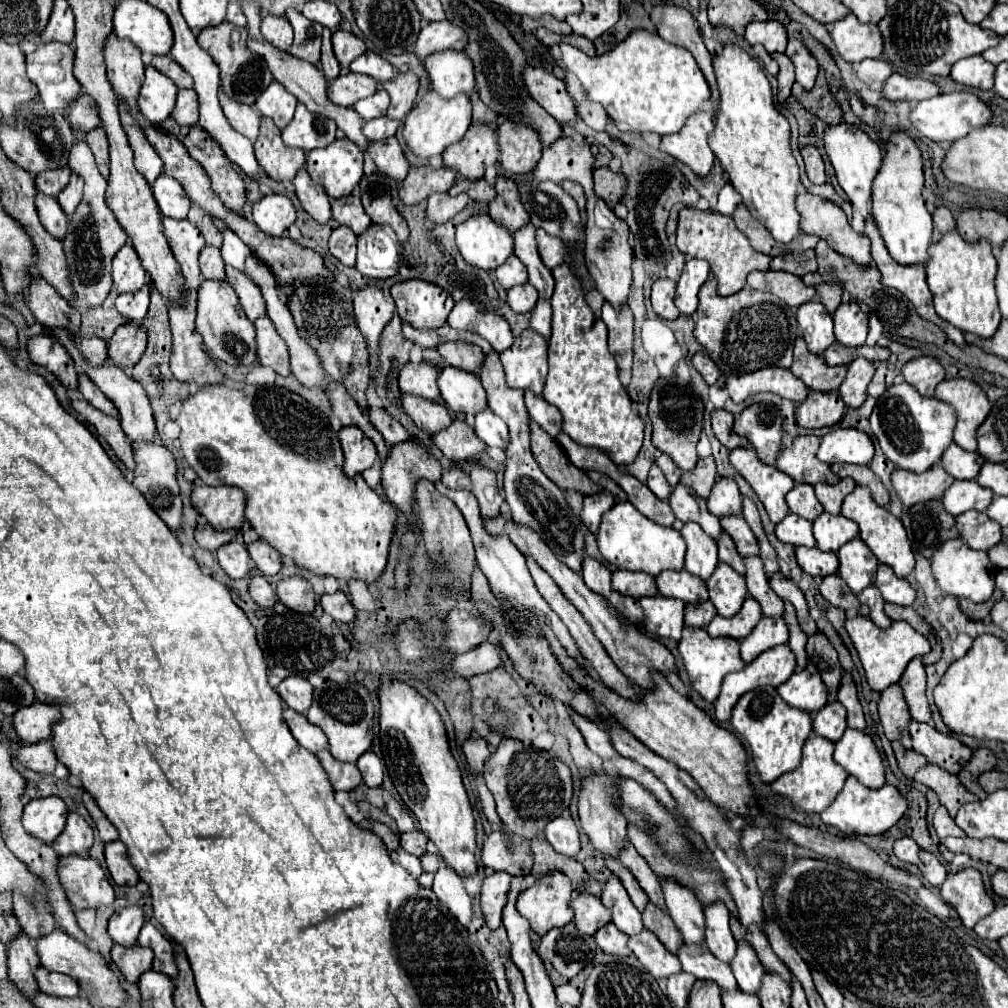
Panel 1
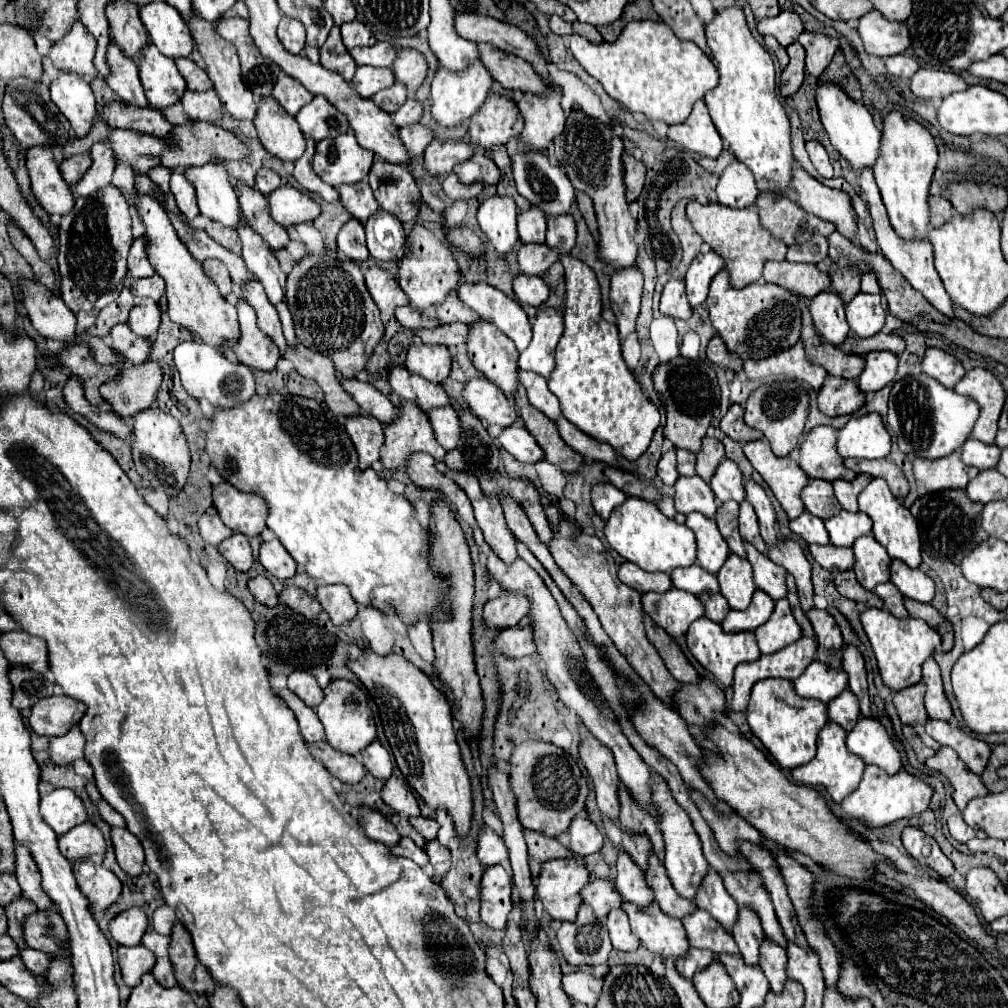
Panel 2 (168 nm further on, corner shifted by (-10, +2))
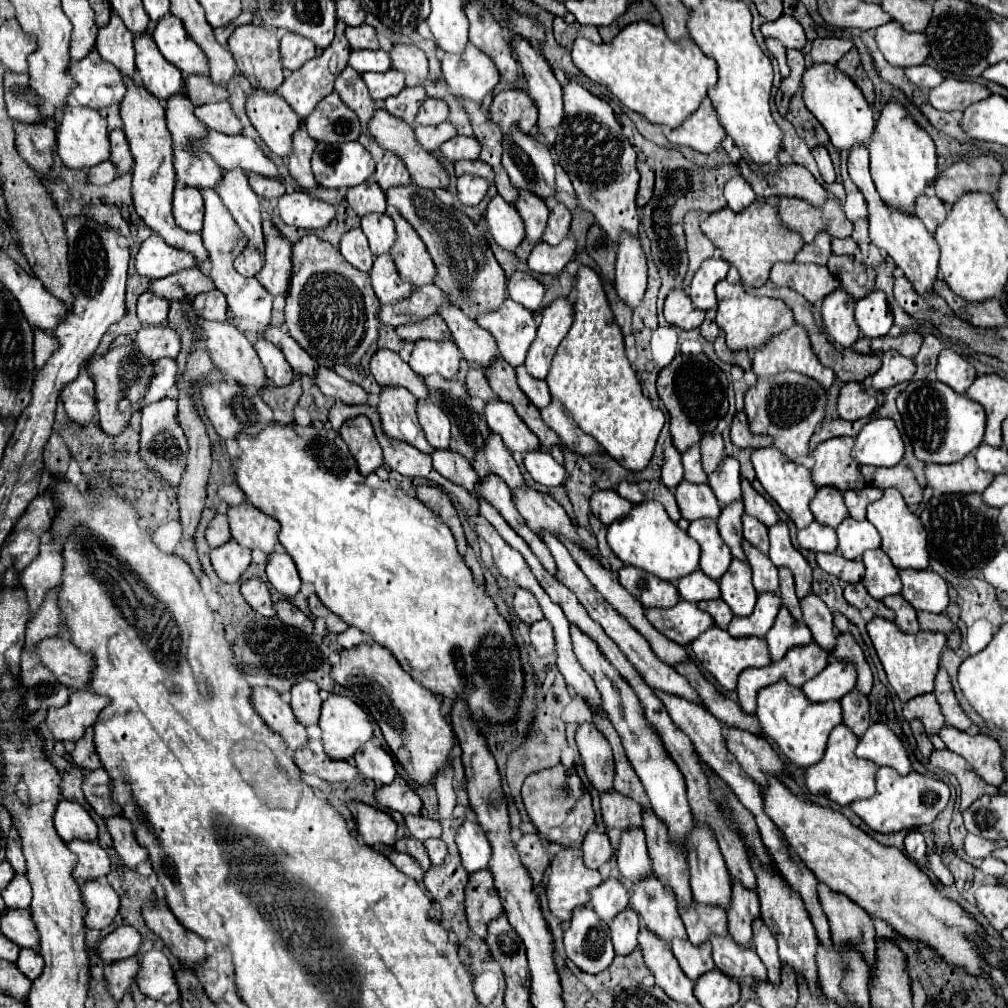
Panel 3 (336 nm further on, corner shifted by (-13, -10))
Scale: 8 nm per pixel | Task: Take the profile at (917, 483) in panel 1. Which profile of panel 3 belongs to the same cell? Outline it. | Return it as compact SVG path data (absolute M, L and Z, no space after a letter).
M968 454L962 462L954 464L928 464L926 482L934 490L934 494L958 494L958 492L984 492L984 488L992 482L992 474L982 472L976 466L974 454Z

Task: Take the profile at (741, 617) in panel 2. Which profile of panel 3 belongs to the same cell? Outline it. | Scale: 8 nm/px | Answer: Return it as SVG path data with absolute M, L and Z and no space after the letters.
M758 594L758 602L756 602L756 608L750 616L734 616L730 626L728 626L728 632L730 636L734 638L748 638L748 636L756 636L756 638L764 638L766 632L772 628L774 620L776 620L776 614L782 606L782 600L778 594Z

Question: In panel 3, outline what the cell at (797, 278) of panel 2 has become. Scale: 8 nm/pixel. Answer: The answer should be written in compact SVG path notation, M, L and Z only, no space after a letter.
M778 262L770 270L770 280L776 286L786 286L802 294L810 304L822 300L830 292L838 290L838 280L828 272L826 266L816 264L794 264Z

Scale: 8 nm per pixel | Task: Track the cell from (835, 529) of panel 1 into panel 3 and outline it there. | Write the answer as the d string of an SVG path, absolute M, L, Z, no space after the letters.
M846 518L838 528L836 528L836 534L838 534L838 550L844 558L860 558L866 550L872 550L872 548L880 548L880 534L878 530L868 522L868 520L852 520L852 518Z

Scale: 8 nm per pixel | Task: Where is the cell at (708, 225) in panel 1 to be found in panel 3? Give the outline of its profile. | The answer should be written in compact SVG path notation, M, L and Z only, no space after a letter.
M754 202L742 212L722 208L704 220L700 224L700 230L722 252L722 258L740 272L740 280L748 288L764 286L768 282L770 268L776 262L792 262L796 252L804 246L798 234L784 230L780 220L776 218L776 208L768 206L766 202Z

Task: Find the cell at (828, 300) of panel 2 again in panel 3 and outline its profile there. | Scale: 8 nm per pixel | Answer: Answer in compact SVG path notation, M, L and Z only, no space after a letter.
M842 288L824 298L820 314L826 334L834 344L840 348L850 348L858 340L860 332L854 322L854 300Z

